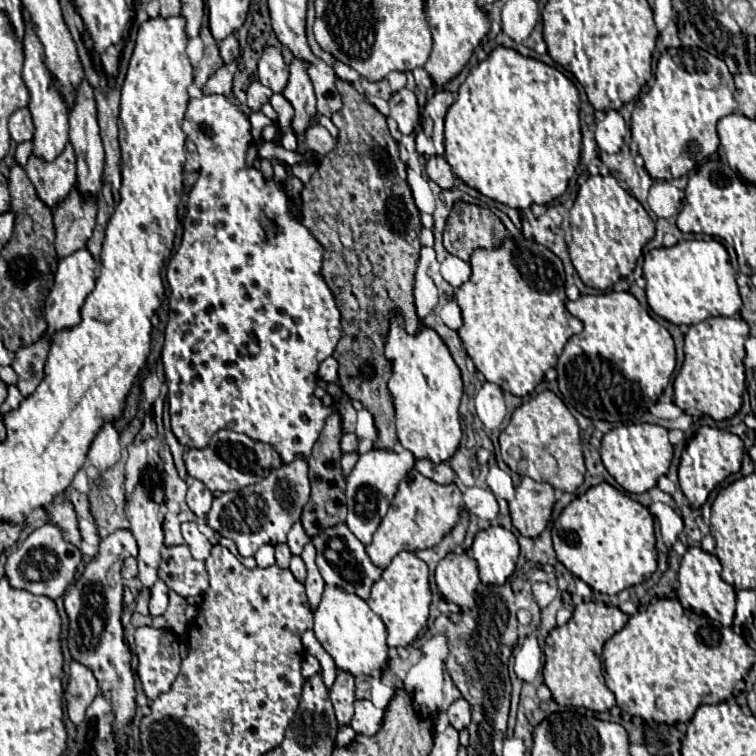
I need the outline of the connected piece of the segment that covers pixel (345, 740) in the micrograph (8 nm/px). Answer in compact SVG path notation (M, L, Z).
M345 726L345 728L339 730L337 740L335 740L335 746L337 746L337 748L345 748L345 746L349 746L353 740L355 740L353 728L351 728L351 726Z

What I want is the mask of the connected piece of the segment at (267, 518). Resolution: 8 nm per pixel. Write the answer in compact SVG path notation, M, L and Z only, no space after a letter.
M293 460L293 464L269 472L265 480L253 486L225 492L221 498L215 498L207 514L207 526L211 526L219 536L231 538L241 556L255 556L255 552L265 544L277 546L287 542L289 530L301 520L301 512L309 502L309 494L307 460Z

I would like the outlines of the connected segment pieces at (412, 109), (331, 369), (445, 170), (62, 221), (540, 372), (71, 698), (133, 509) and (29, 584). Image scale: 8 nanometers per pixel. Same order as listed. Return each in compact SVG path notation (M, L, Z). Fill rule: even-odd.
M409 88L395 92L389 98L389 108L391 108L389 116L397 122L401 134L411 134L419 122L419 106L415 94Z
M327 358L327 360L321 362L321 366L317 370L317 376L323 378L325 382L335 382L337 380L337 368L339 368L337 360L335 358Z
M429 158L427 160L427 174L443 190L451 190L455 186L455 176L443 158Z
M75 188L69 194L69 200L63 200L53 210L55 250L59 260L85 248L95 228L95 214L97 214L95 200L85 200Z
M507 238L503 246L495 250L477 250L471 256L473 274L469 282L461 284L455 292L455 300L463 314L463 326L457 330L459 338L473 360L475 368L487 382L501 386L505 392L525 398L533 394L535 386L545 378L545 372L553 368L563 352L563 346L571 336L583 330L583 324L565 314L565 272L561 260L541 244L531 240Z
M73 662L65 688L65 700L67 700L67 716L75 726L83 722L85 710L89 708L95 696L97 696L95 676L83 664Z
M135 488L131 500L125 504L125 514L127 520L131 522L129 530L139 546L137 578L143 584L143 588L151 588L157 582L161 550L165 548L163 528L157 518L157 512L159 512L159 504L153 504L153 500L149 500L149 496L141 492L141 488Z
M45 524L37 528L33 534L29 534L27 540L13 554L7 556L5 576L9 578L11 588L27 590L35 596L47 596L53 600L59 598L71 584L79 560L81 560L81 552L71 544L65 544L65 540L61 540L59 528L53 524ZM31 572L35 576L31 576Z

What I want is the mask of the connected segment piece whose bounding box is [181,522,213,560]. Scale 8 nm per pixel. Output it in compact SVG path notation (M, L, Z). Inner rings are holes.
M185 522L183 526L181 526L181 532L183 532L183 538L185 538L185 542L187 542L187 546L189 546L189 550L191 550L191 556L195 558L195 560L205 560L209 554L211 554L211 542L207 540L207 536L203 536L201 532L199 532L199 528L197 528L197 524L193 524L193 522Z

